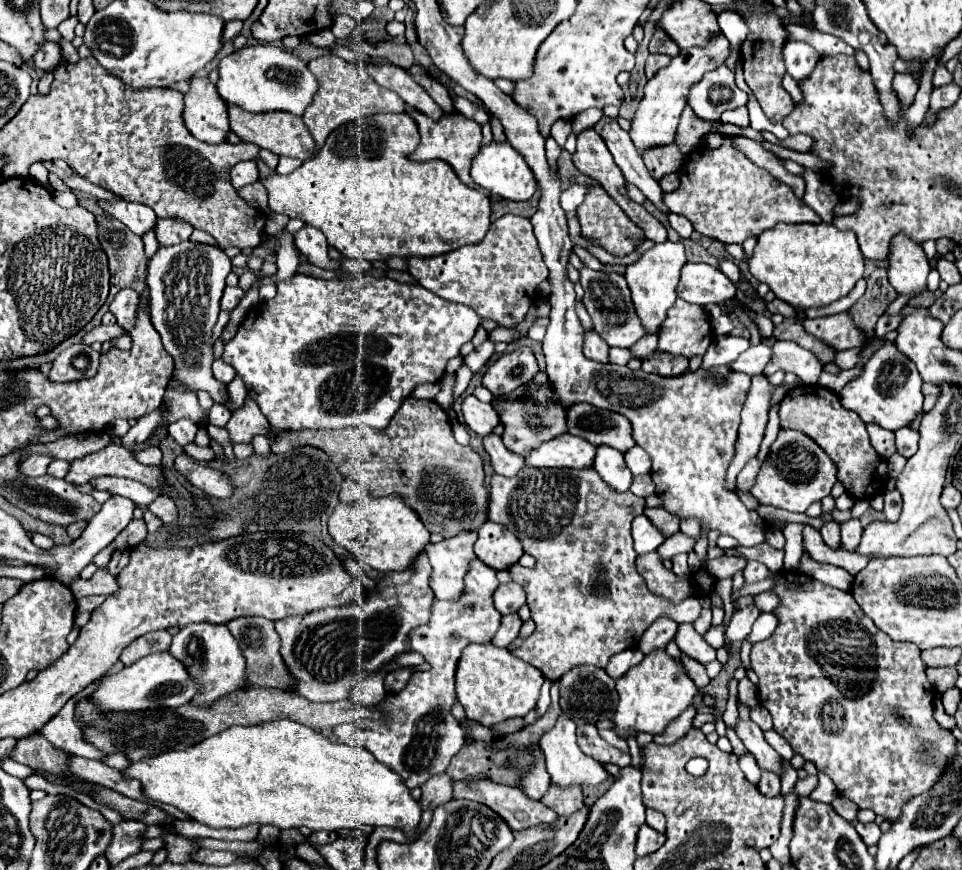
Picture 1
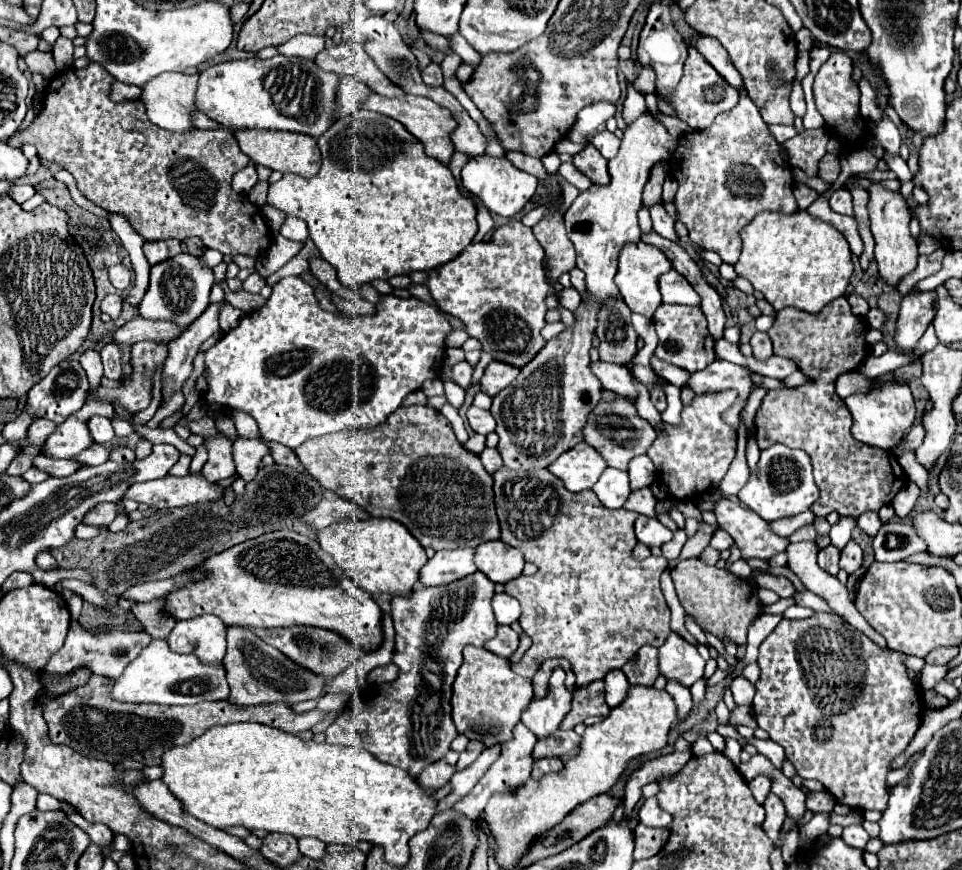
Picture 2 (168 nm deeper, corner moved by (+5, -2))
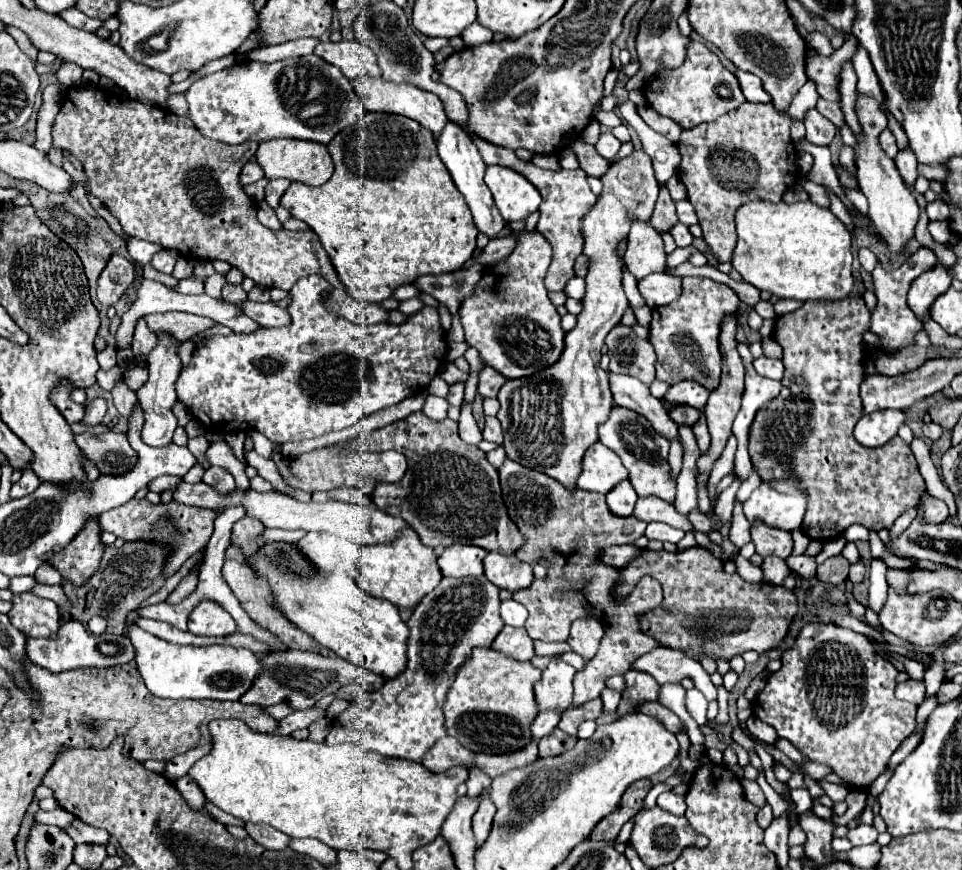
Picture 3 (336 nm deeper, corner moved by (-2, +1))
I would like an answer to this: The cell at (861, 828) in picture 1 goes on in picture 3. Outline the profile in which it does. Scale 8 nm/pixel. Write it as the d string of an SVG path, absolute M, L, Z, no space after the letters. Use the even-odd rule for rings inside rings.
M858 825L848 833L848 841L852 845L870 845L878 837L878 831L872 825Z

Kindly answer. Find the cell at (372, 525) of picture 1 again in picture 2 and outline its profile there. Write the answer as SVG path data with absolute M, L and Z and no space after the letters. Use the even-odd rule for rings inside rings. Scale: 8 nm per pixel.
M367 518L367 522L337 522L323 528L317 536L325 552L347 572L347 576L367 592L389 592L405 596L419 580L419 570L427 562L425 548L401 524L387 518Z

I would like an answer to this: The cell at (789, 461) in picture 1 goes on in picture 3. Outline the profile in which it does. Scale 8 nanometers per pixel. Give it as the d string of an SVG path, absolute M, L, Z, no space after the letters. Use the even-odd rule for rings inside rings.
M796 477L788 481L770 481L752 491L750 499L744 503L744 515L750 525L762 521L768 523L768 527L794 531L802 525L806 503L806 495Z

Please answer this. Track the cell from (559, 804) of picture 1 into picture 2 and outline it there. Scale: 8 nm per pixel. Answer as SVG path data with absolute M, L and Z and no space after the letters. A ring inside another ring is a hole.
M539 758L539 760L535 760L535 766L533 766L533 772L531 772L531 778L533 778L533 780L539 780L539 778L543 778L545 774L555 772L557 768L561 768L561 762L559 762L559 766L557 766L555 760L559 760L559 758Z

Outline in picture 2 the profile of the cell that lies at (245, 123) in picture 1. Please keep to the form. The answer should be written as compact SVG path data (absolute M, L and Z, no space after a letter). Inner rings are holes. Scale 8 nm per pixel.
M233 130L235 140L239 142L241 150L261 166L279 172L293 172L301 176L313 176L321 166L321 152L315 138L307 138L305 134L283 134L281 130Z

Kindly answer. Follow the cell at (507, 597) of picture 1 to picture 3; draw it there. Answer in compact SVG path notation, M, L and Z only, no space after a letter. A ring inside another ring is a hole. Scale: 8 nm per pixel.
M506 599L502 601L500 605L500 617L506 625L512 625L512 627L524 627L524 621L528 617L526 613L526 607L516 603L514 599Z

